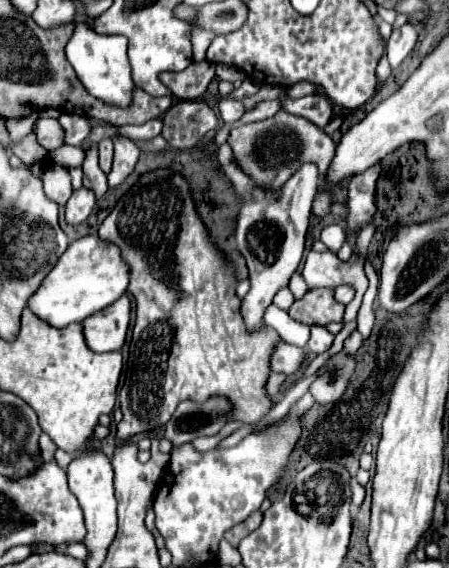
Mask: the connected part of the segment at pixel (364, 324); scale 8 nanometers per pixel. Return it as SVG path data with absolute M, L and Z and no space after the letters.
M367 262L365 264L365 274L369 278L369 288L363 296L363 304L361 304L361 310L359 310L359 316L357 316L357 330L361 332L363 338L367 338L371 334L371 328L373 328L373 300L377 298L377 288L379 288L379 276L375 274L373 266Z

